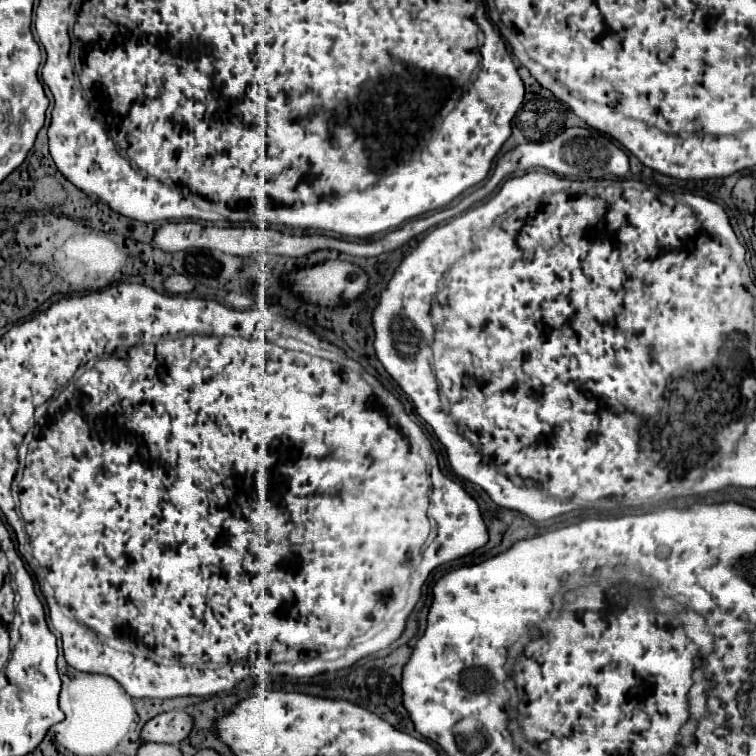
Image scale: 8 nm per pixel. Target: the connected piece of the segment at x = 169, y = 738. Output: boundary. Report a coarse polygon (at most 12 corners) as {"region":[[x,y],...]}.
{"region":[[168,711],[144,723],[144,743],[178,745],[192,729],[184,711]]}

